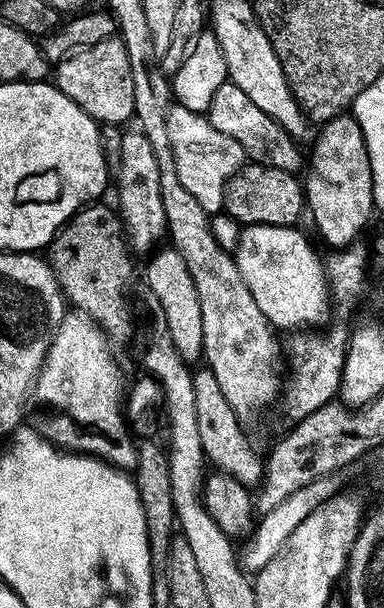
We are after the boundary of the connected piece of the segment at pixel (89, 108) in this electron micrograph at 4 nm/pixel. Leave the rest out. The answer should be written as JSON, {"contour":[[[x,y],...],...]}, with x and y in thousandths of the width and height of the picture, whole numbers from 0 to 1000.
{"contour":[[[315,63],[271,66],[182,97],[164,97],[159,104],[146,112],[146,143],[258,206],[326,207],[336,197],[352,196],[354,135],[328,71]]]}

